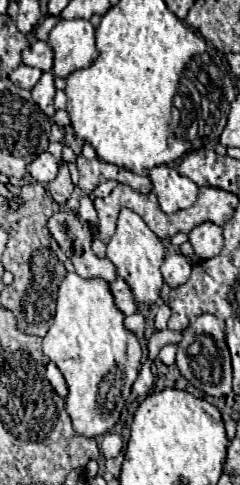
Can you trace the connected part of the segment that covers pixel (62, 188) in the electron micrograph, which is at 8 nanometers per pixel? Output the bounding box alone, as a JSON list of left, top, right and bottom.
[48,164,74,204]

